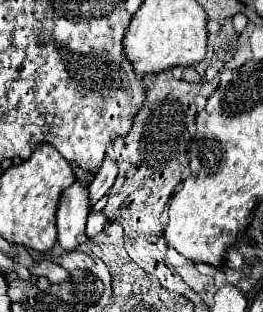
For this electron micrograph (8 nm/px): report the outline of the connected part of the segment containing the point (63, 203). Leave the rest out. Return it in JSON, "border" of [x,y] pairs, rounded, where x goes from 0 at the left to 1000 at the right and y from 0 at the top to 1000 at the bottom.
{"border":[[[285,580],[240,612],[217,670],[217,772],[247,804],[278,804],[293,792],[293,766],[323,740],[323,708],[338,683],[338,599]]]}

